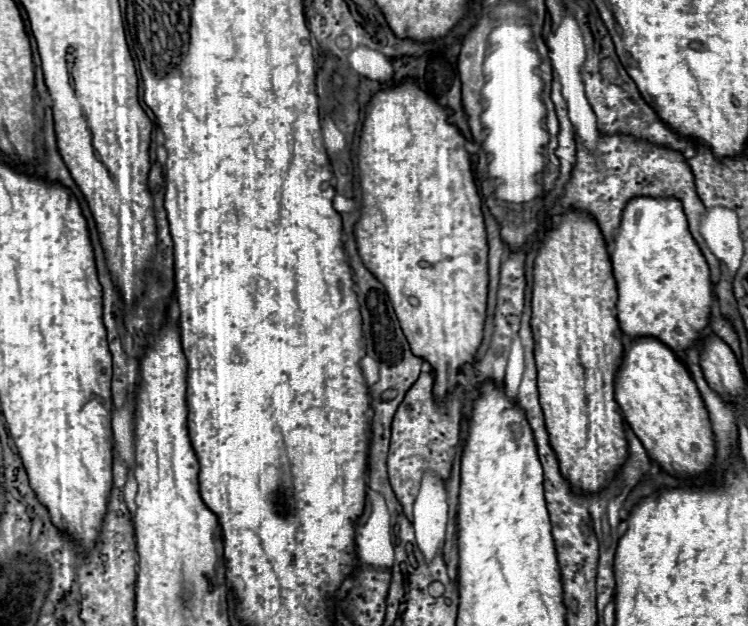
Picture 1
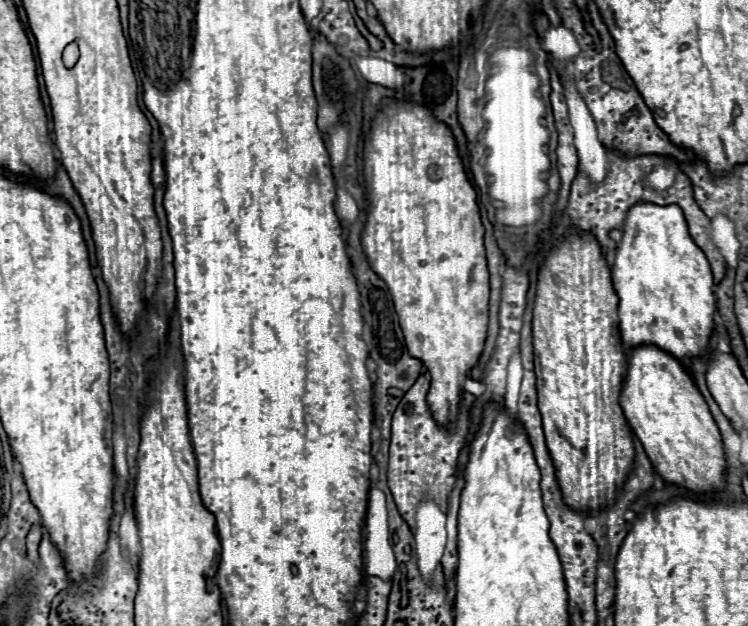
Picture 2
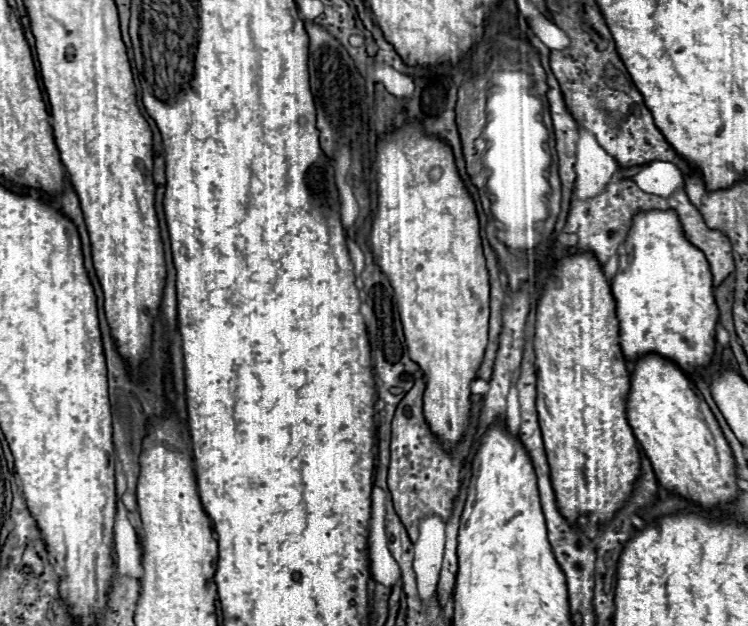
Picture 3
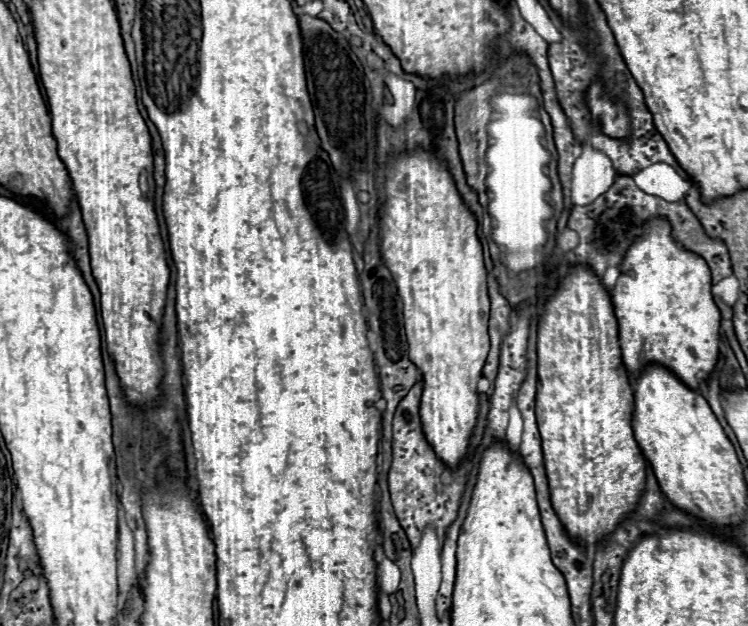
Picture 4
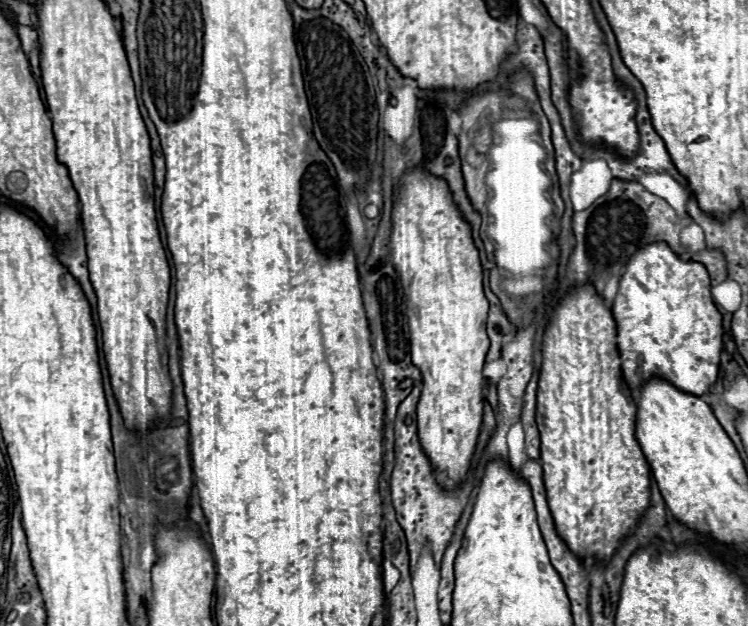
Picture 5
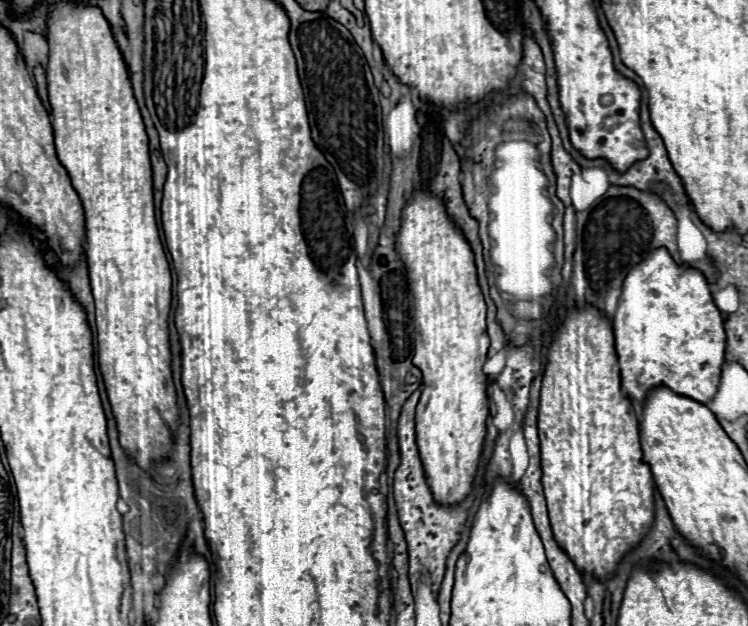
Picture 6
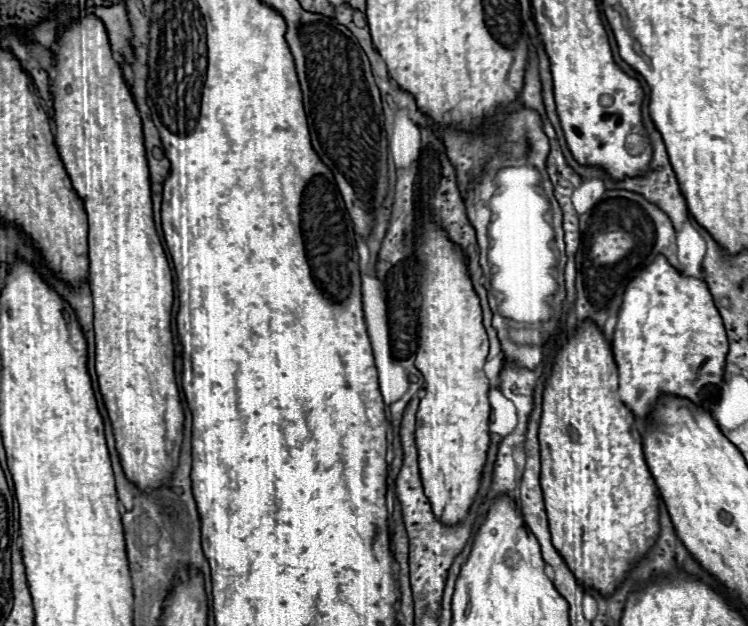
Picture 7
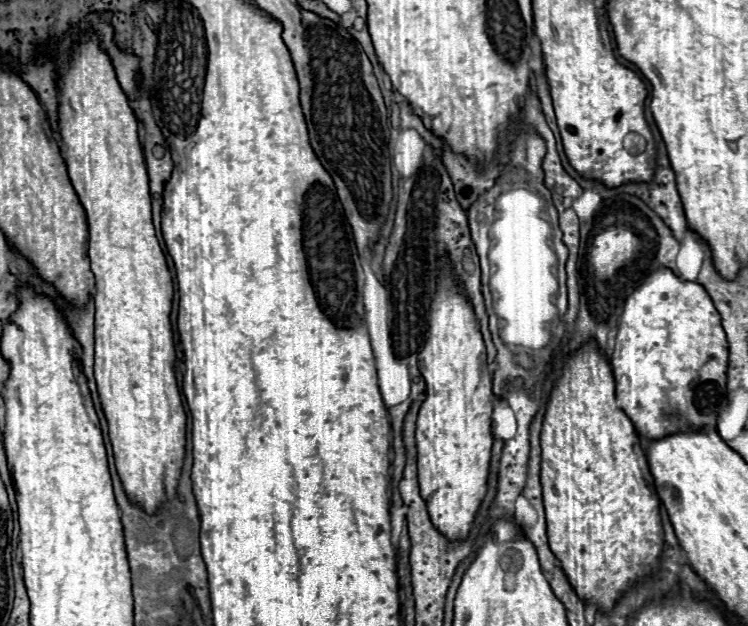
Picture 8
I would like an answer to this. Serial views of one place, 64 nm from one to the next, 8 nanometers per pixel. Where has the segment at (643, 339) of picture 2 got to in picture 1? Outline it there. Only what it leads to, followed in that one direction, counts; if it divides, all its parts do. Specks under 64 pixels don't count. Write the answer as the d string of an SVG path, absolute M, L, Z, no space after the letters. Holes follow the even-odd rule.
M636 196L632 198L620 222L620 232L614 240L612 268L618 284L618 320L626 336L654 336L668 348L680 352L698 342L698 336L708 328L708 316L712 306L712 282L708 264L688 232L688 222L682 210L682 202L674 196Z

